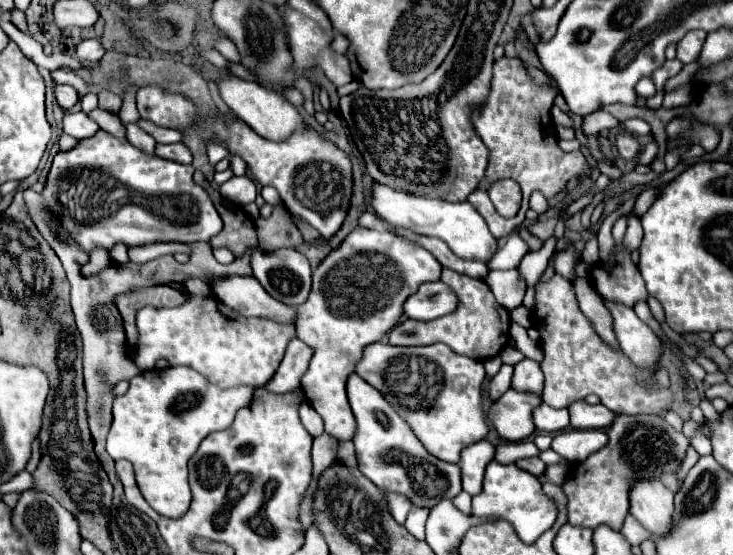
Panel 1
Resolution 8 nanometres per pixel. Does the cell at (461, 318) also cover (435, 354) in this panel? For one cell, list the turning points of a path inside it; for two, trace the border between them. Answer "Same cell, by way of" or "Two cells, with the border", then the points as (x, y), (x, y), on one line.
Two cells, with the border (388, 343), (393, 346), (404, 347), (421, 347), (430, 346), (434, 343), (443, 343), (454, 353), (483, 362)

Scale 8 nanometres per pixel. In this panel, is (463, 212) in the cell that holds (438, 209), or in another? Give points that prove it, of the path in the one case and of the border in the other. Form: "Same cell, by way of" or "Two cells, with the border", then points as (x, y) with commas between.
Same cell, by way of (450, 211)

